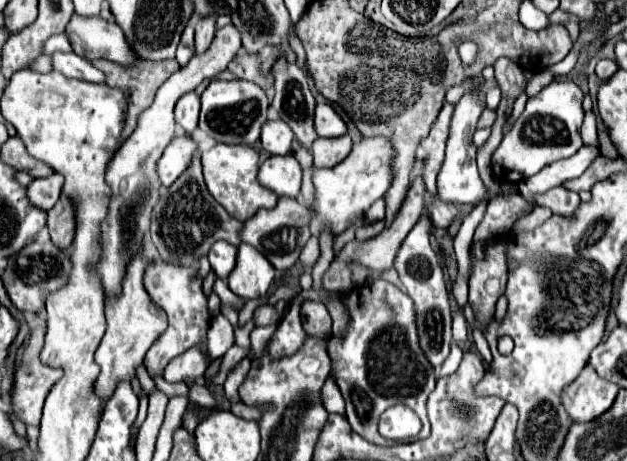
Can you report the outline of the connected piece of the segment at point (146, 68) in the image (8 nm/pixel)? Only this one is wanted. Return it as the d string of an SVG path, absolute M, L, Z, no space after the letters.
M93 60L91 62L93 66L97 66L99 70L103 70L105 72L105 76L107 76L107 84L109 86L113 86L113 88L121 88L123 90L123 94L127 96L127 100L129 100L129 108L127 108L127 122L125 122L125 128L123 128L123 134L121 134L121 142L117 144L117 146L121 146L127 138L129 138L129 134L135 130L135 126L137 126L137 118L139 118L139 114L153 102L153 98L155 98L155 92L159 90L159 86L179 68L179 64L175 62L175 60L161 60L161 62L137 62L135 66L131 66L131 68L125 68L125 66L121 66L121 64L115 64L115 62L109 62L109 60Z

